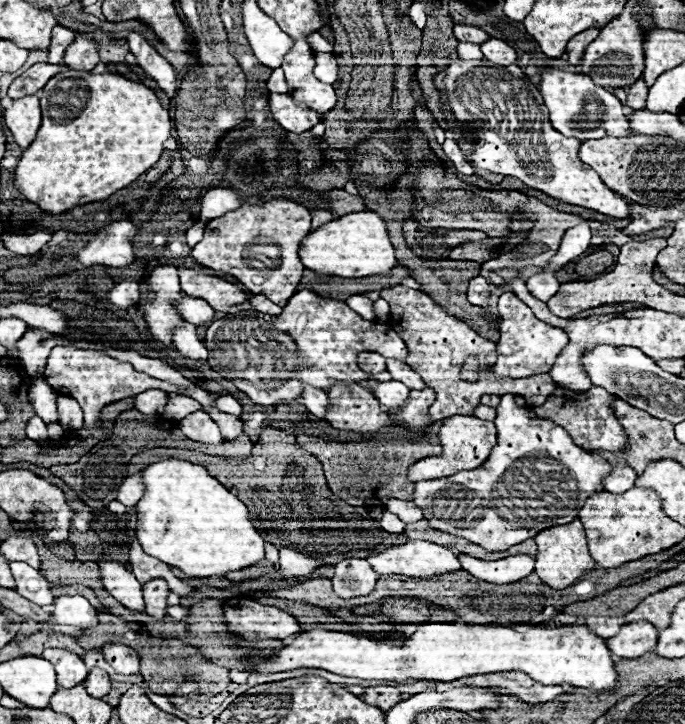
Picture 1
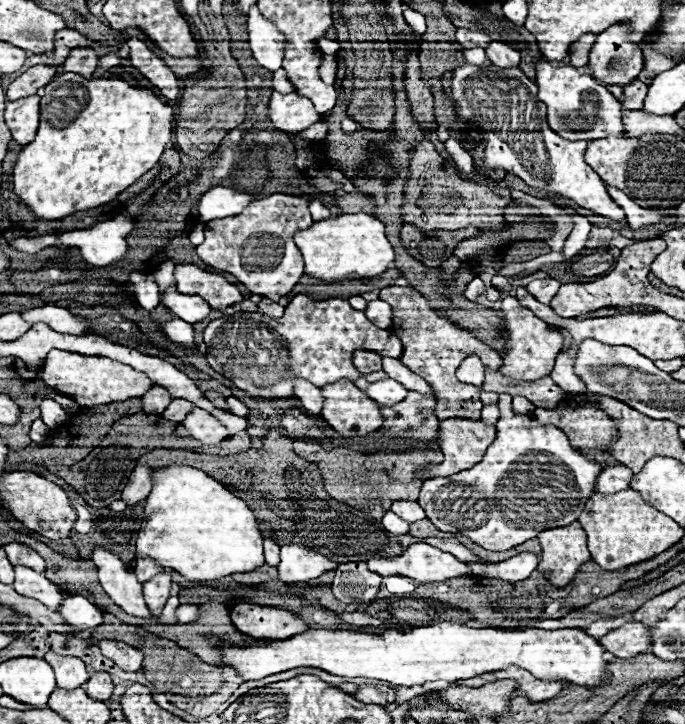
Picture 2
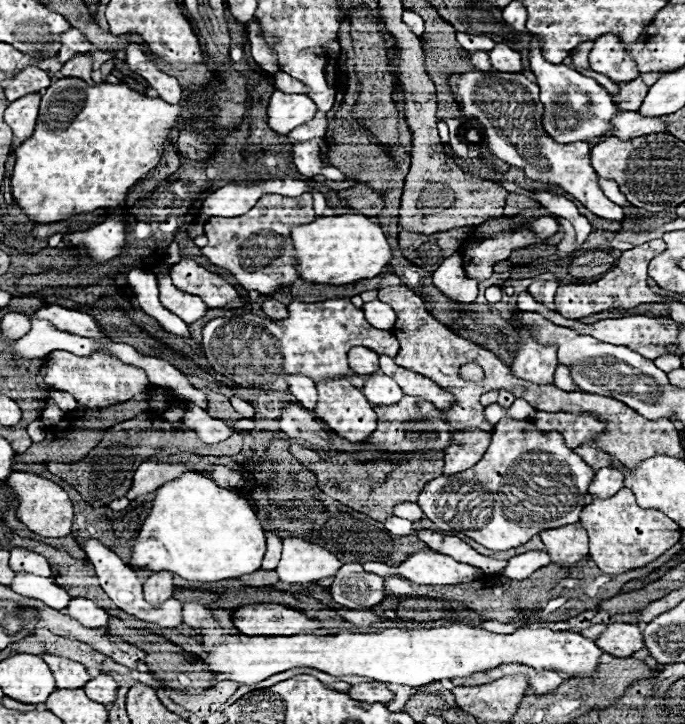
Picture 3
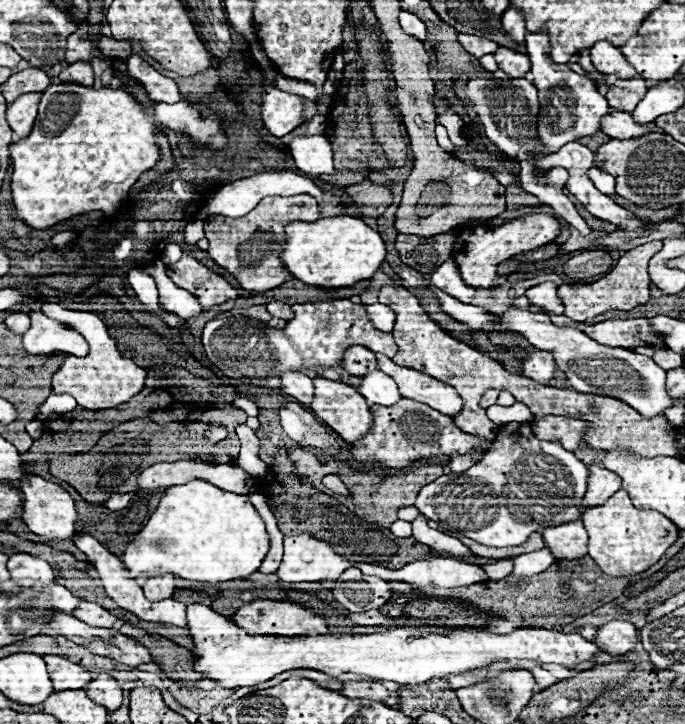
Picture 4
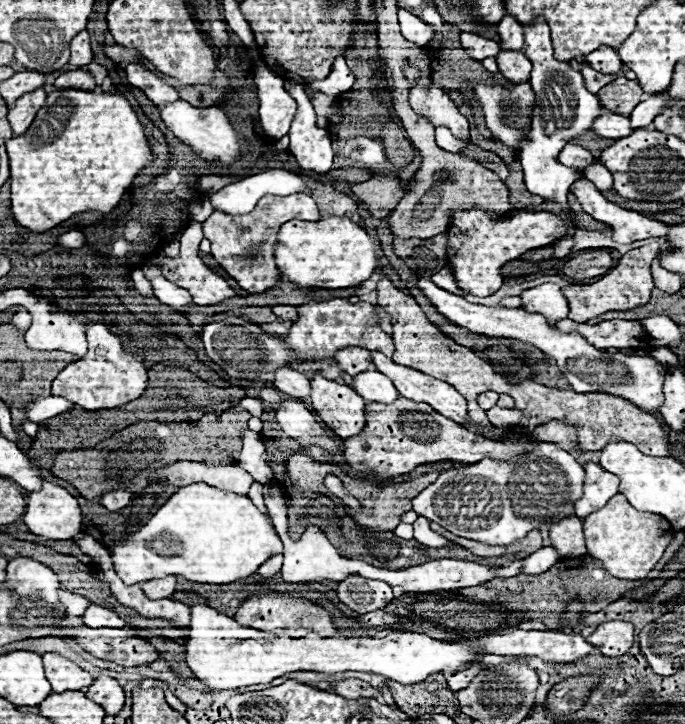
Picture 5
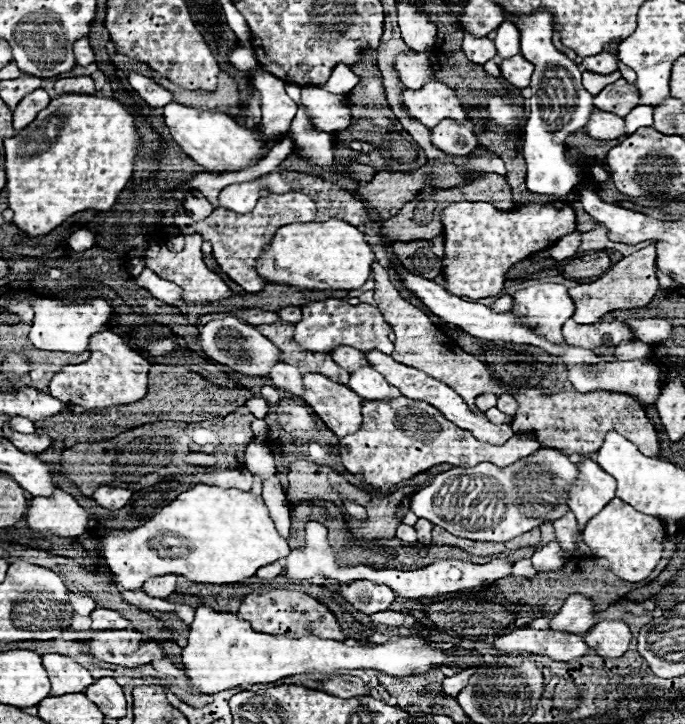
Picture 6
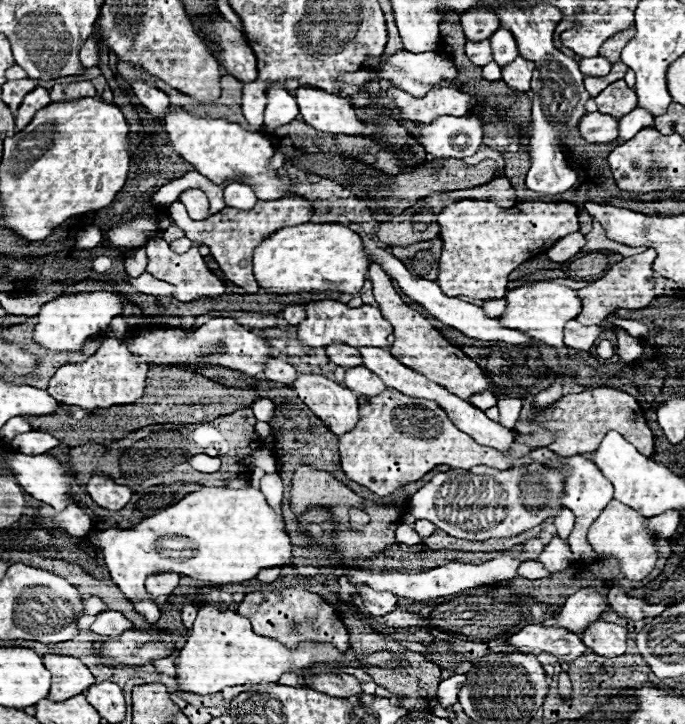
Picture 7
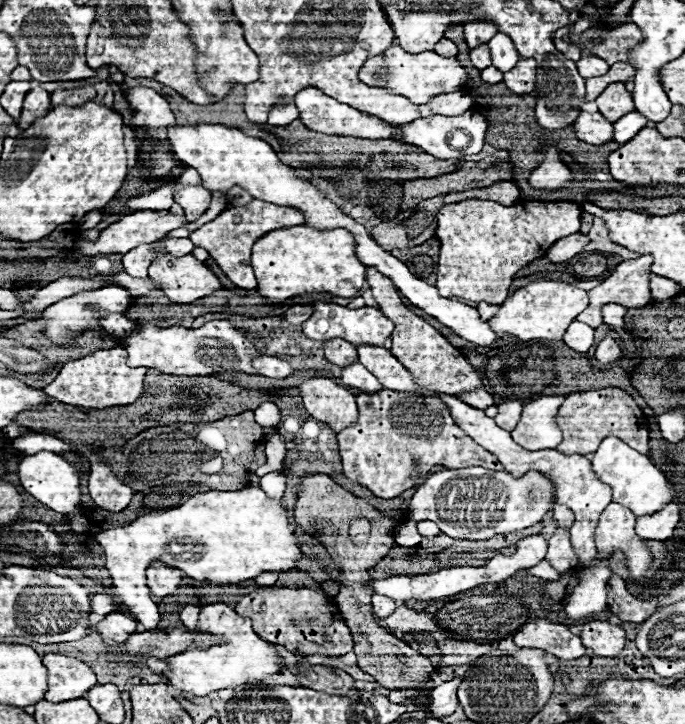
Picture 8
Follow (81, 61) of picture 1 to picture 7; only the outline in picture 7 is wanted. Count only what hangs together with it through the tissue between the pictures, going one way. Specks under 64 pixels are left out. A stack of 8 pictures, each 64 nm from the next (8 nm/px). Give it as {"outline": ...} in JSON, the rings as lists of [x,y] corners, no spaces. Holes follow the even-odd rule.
{"outline":[[[76,82],[76,84],[56,84],[50,90],[52,102],[58,100],[80,100],[82,96],[96,96],[96,90],[90,82]]]}

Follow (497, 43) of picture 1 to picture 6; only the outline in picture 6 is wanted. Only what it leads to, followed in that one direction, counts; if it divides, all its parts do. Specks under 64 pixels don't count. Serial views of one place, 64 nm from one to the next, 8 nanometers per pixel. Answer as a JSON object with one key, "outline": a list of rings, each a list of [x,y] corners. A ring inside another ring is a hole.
{"outline":[[[516,54],[508,60],[504,60],[500,64],[500,70],[502,70],[502,76],[516,88],[526,88],[530,84],[530,76],[532,76],[532,70],[534,66],[522,58],[522,54]]]}

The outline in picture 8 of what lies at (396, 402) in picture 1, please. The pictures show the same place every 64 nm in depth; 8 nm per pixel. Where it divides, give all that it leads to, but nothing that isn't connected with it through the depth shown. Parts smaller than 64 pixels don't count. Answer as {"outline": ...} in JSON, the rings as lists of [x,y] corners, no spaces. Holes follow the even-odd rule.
{"outline":[[[354,362],[354,364],[346,366],[346,368],[342,368],[342,376],[340,376],[340,378],[342,378],[342,382],[344,382],[346,386],[362,388],[362,390],[366,390],[368,394],[374,394],[374,392],[382,390],[380,382],[378,382],[366,368],[362,368],[362,364],[358,364],[358,362]]]}

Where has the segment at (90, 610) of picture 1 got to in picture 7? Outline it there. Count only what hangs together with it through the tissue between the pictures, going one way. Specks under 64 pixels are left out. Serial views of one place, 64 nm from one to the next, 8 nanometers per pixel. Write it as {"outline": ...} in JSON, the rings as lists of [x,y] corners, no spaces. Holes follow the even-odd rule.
{"outline":[[[106,610],[102,614],[96,616],[96,622],[90,626],[92,632],[100,634],[100,636],[112,636],[118,638],[122,632],[132,630],[134,624],[122,614],[122,612],[114,612],[114,610]]]}

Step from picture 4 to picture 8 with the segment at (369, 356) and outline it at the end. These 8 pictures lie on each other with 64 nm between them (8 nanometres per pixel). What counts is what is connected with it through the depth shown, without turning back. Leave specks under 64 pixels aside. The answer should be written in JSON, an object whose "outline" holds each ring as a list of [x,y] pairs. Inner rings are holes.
{"outline":[[[328,340],[326,344],[322,344],[322,350],[326,360],[336,366],[354,364],[358,360],[356,348],[352,344],[346,344],[346,340]]]}

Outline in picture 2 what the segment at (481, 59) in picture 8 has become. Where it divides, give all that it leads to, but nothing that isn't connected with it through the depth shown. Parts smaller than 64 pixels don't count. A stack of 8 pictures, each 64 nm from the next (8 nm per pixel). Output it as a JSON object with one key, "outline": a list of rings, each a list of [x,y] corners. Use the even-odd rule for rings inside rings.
{"outline":[[[458,28],[456,30],[456,40],[464,48],[486,48],[486,44],[490,44],[490,38],[484,32],[466,30],[466,28]]]}

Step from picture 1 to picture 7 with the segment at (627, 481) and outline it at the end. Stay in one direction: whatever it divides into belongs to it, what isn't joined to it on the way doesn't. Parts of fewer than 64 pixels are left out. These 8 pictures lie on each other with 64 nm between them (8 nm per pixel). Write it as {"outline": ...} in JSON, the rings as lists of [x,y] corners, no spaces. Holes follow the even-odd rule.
{"outline":[[[538,448],[538,450],[532,450],[530,454],[514,460],[514,468],[522,466],[522,464],[546,464],[550,468],[560,468],[560,466],[570,466],[570,472],[566,476],[566,484],[564,484],[564,494],[562,494],[562,500],[560,504],[570,508],[574,514],[576,514],[576,526],[572,530],[572,534],[568,536],[568,542],[570,542],[570,548],[574,552],[574,558],[576,560],[594,560],[596,558],[596,552],[590,548],[588,540],[586,540],[586,532],[590,530],[590,524],[598,518],[598,512],[602,512],[602,508],[606,508],[606,504],[612,500],[612,484],[610,480],[606,480],[602,476],[602,472],[596,468],[594,462],[586,460],[584,456],[576,454],[576,456],[568,456],[568,458],[562,458],[562,456],[556,456],[556,452],[548,450],[548,448]]]}

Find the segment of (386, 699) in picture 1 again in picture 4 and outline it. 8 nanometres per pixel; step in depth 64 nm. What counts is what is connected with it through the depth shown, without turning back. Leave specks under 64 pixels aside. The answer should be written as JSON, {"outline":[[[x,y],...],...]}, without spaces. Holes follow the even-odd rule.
{"outline":[[[344,682],[340,690],[346,698],[368,698],[376,702],[384,702],[388,698],[388,692],[378,682]]]}

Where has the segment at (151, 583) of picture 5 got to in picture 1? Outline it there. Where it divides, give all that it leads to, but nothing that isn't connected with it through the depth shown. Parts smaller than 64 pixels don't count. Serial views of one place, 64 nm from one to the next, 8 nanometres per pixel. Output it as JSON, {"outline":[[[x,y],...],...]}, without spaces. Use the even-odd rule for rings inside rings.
{"outline":[[[154,578],[142,586],[142,592],[144,592],[144,602],[146,602],[146,614],[162,620],[166,616],[166,598],[170,594],[166,580]]]}

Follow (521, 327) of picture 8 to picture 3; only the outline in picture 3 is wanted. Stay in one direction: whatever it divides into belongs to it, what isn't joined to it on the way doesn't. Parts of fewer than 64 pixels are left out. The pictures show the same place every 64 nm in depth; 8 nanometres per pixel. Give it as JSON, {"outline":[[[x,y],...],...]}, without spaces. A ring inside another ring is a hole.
{"outline":[[[536,281],[532,286],[528,286],[527,291],[532,294],[532,298],[550,310],[554,308],[554,294],[556,294],[559,283],[557,281]]]}

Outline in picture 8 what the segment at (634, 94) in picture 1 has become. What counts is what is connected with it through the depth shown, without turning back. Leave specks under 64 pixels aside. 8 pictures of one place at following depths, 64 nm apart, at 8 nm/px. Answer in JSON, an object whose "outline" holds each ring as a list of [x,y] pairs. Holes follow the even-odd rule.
{"outline":[[[622,82],[618,84],[610,84],[598,98],[596,98],[596,104],[598,104],[598,110],[610,120],[618,120],[622,118],[624,114],[632,112],[634,110],[634,102],[632,102],[632,96],[630,92],[624,88]]]}

